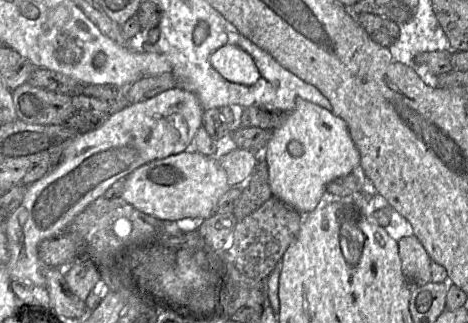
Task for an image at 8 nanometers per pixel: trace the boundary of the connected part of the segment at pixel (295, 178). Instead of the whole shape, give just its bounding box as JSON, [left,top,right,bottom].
[262,97,360,213]

